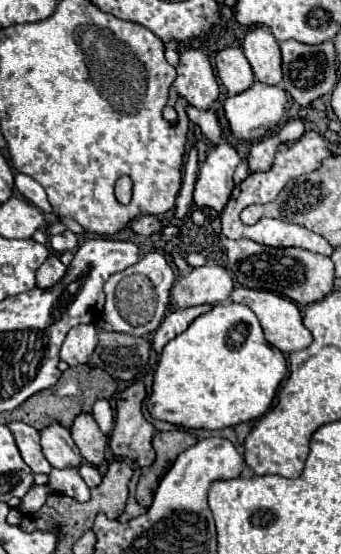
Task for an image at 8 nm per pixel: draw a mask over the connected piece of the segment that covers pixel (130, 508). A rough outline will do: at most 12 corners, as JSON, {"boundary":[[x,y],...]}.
{"boundary":[[129,496],[119,522],[127,522],[145,510]]}

